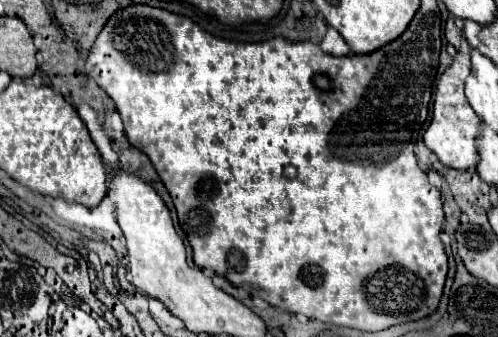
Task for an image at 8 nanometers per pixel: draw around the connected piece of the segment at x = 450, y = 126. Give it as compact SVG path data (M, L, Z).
M458 54L454 62L448 66L448 70L440 76L434 96L434 112L432 122L424 134L424 144L438 156L438 160L454 170L472 170L478 162L478 148L476 140L480 136L480 118L470 108L466 96L464 96L464 80L468 72L472 70L470 54Z

